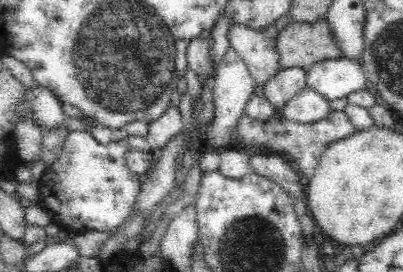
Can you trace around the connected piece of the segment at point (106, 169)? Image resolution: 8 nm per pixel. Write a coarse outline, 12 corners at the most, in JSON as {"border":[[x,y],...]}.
{"border":[[69,130],[38,169],[39,202],[60,231],[113,231],[141,182],[127,138]]}

